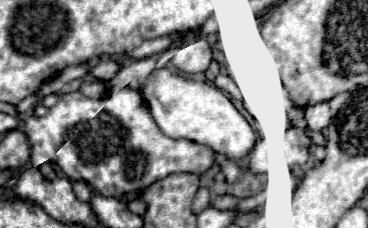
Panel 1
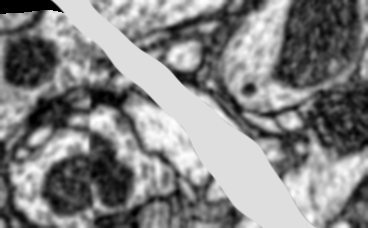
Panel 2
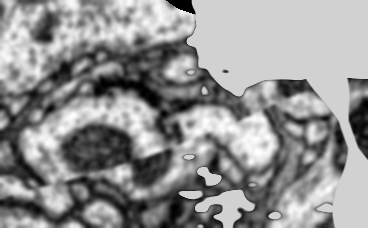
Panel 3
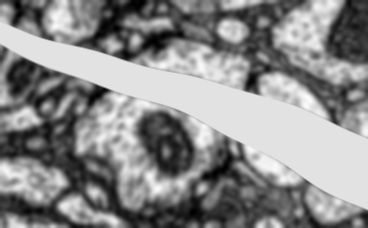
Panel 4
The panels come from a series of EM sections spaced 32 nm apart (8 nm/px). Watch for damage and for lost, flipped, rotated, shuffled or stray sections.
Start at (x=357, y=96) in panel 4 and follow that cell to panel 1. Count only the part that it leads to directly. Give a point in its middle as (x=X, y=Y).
(x=319, y=117)

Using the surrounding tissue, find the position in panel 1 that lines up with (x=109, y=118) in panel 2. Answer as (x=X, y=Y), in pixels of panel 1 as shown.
(x=131, y=101)

